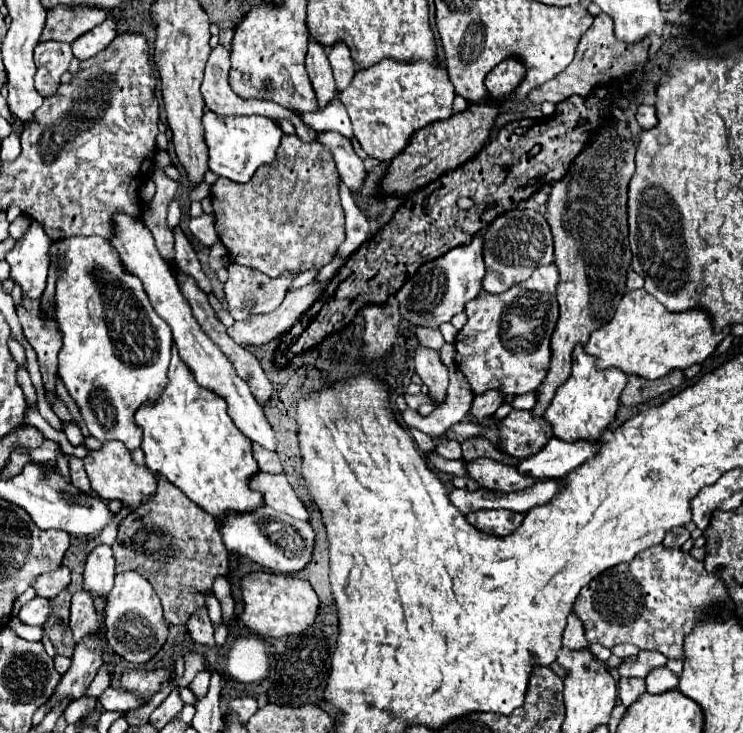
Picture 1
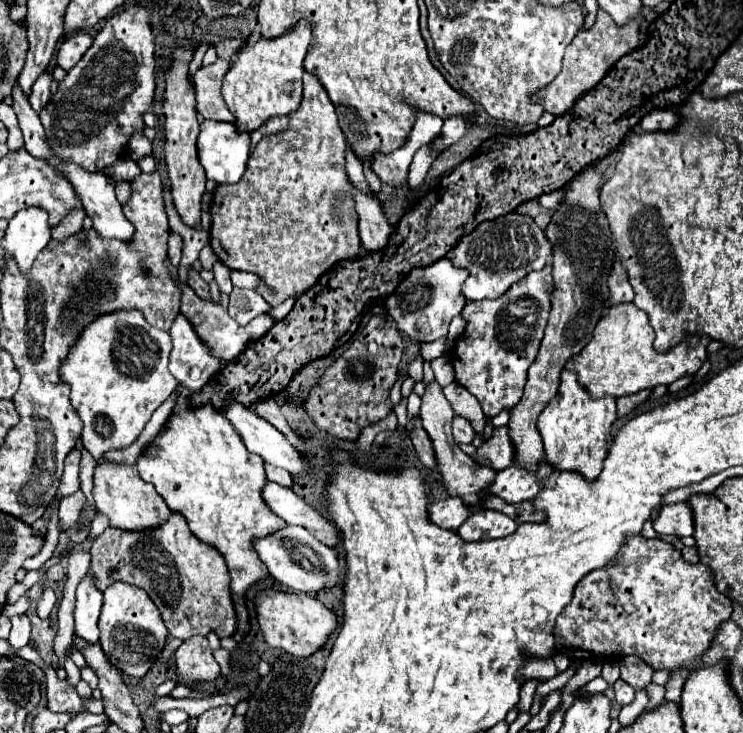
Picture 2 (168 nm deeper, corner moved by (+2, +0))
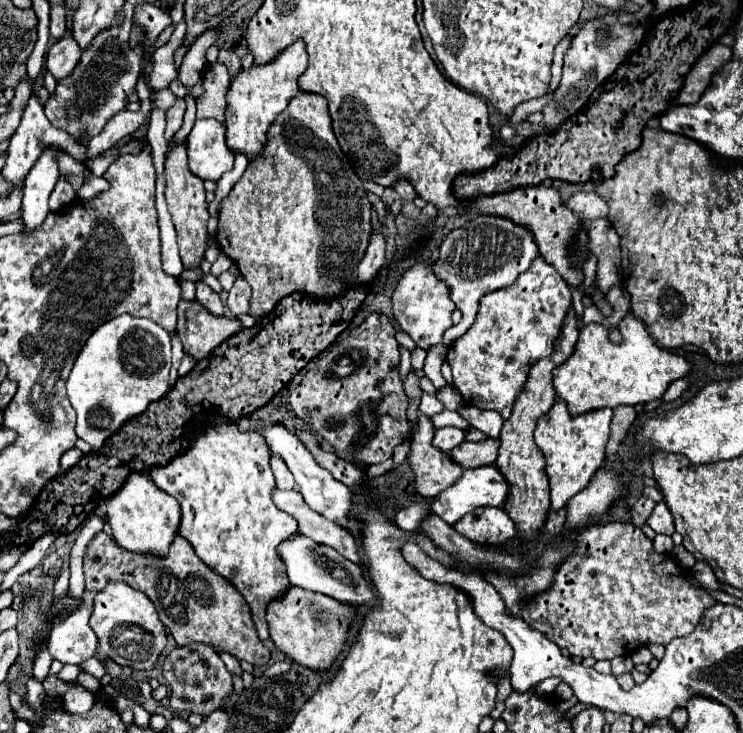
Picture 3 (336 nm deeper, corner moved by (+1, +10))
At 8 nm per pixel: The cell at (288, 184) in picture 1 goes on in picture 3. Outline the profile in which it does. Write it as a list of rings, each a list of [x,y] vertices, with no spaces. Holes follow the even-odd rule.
[[[300,92],[296,98],[290,100],[288,108],[276,118],[276,122],[268,128],[266,132],[266,144],[262,148],[262,152],[250,160],[244,176],[234,184],[234,188],[230,190],[230,194],[220,202],[220,224],[218,224],[218,232],[216,232],[216,242],[220,246],[220,250],[238,266],[242,278],[252,286],[252,308],[250,314],[252,316],[264,316],[266,312],[270,312],[274,308],[274,304],[278,304],[278,300],[282,300],[284,296],[304,290],[306,294],[312,294],[316,298],[334,298],[338,296],[346,286],[354,284],[354,272],[366,252],[366,240],[370,236],[370,228],[372,228],[372,206],[366,198],[366,190],[364,190],[364,182],[358,178],[358,174],[354,172],[354,166],[350,164],[350,160],[344,156],[344,152],[340,150],[340,144],[334,136],[332,130],[332,118],[328,114],[328,100],[320,94],[312,94],[312,92]],[[308,162],[318,162],[318,180],[314,174],[314,168]]]

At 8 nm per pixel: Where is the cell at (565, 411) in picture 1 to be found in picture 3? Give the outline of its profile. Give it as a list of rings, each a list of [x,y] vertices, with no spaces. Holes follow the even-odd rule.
[[[556,398],[554,406],[544,416],[540,416],[538,426],[534,430],[534,440],[546,458],[546,476],[550,480],[552,508],[564,508],[574,494],[588,486],[594,472],[602,466],[610,436],[610,422],[612,422],[610,408],[590,410],[572,416],[562,398]]]

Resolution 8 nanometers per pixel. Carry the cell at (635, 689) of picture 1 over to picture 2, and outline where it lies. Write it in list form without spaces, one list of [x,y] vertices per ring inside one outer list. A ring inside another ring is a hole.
[[[617,680],[617,682],[613,684],[613,690],[615,690],[615,700],[617,700],[621,706],[625,706],[625,704],[631,704],[631,702],[633,702],[635,690],[633,690],[627,682]]]

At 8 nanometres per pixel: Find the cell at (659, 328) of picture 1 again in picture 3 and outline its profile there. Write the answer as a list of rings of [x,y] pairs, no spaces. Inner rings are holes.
[[[628,312],[616,326],[622,334],[622,342],[610,340],[608,326],[588,324],[582,328],[576,342],[574,354],[554,368],[554,388],[556,394],[568,404],[570,412],[588,412],[596,408],[614,408],[618,404],[640,404],[660,398],[666,388],[686,376],[692,370],[692,364],[670,350],[656,350],[656,342],[646,330],[644,320]]]

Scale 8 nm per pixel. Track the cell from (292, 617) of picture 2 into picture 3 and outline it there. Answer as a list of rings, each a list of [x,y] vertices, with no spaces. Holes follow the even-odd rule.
[[[292,586],[288,594],[284,594],[282,598],[272,600],[266,612],[270,638],[274,640],[276,648],[292,660],[296,660],[298,664],[322,672],[328,670],[334,658],[342,652],[346,644],[346,630],[350,626],[352,616],[354,610],[344,606],[342,602],[318,592],[302,590],[298,586]]]

